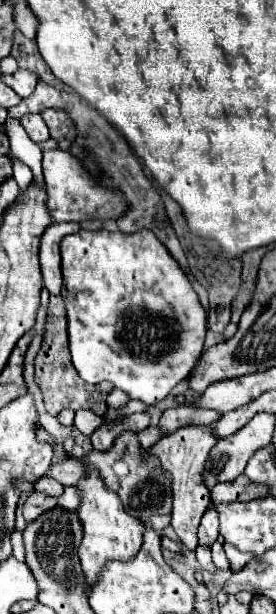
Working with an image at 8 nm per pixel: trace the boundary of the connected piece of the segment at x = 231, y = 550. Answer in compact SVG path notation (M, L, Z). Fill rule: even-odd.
M225 544L225 554L227 554L227 558L229 558L229 564L231 564L231 572L239 572L239 568L243 568L249 560L251 560L251 556L247 556L245 552L239 552L235 546L231 546L231 544Z

